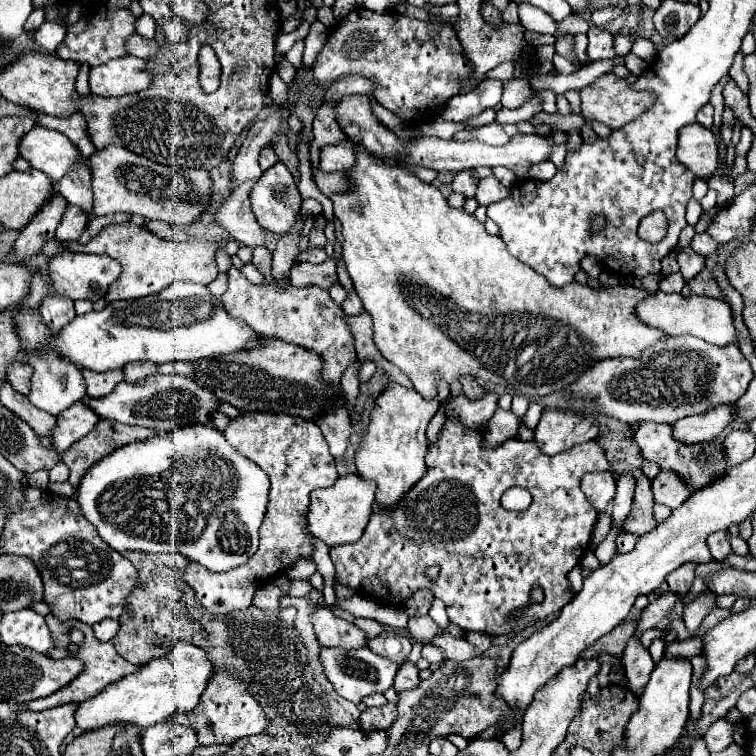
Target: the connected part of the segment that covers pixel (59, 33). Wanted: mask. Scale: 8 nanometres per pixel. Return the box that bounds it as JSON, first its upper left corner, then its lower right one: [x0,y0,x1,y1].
[35,19,65,53]

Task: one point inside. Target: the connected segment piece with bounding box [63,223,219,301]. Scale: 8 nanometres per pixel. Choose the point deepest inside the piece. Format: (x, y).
(149, 263)

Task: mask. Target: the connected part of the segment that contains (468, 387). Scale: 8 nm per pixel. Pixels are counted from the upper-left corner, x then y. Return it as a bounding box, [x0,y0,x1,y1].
[459,375,485,399]

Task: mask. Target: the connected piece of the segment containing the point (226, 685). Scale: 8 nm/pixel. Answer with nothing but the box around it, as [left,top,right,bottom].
[167,671,269,745]

